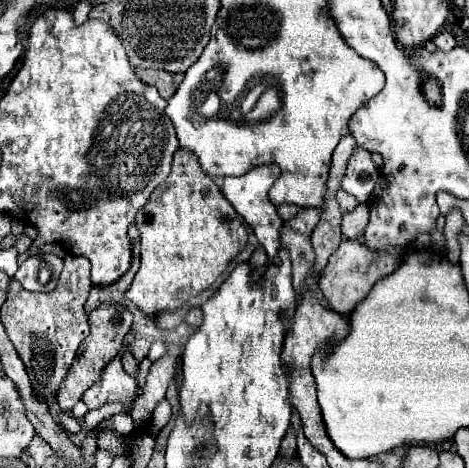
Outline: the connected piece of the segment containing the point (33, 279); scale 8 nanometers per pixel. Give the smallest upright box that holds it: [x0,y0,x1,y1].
[15,254,63,292]

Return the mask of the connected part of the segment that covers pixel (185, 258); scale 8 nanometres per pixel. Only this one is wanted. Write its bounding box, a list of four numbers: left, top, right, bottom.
[125,148,247,316]

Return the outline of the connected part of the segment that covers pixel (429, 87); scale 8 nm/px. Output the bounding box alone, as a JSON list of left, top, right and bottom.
[423,80,441,104]

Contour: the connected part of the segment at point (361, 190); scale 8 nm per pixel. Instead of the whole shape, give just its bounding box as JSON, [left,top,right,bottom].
[343,148,379,204]

